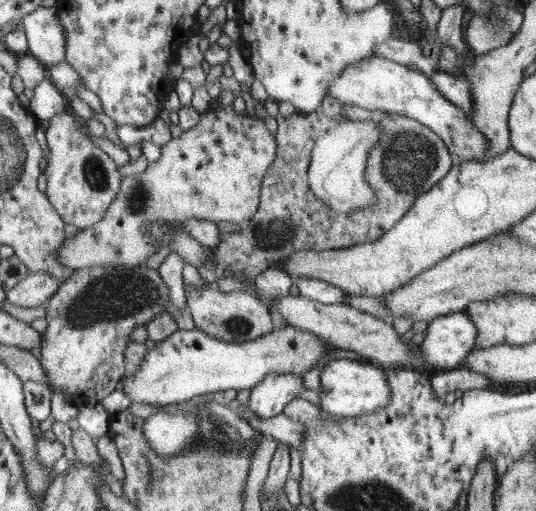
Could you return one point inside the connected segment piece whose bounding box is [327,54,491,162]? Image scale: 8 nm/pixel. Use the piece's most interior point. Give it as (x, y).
(375, 83)

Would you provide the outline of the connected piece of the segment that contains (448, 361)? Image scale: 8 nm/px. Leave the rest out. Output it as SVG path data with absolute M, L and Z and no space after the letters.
M462 311L454 312L431 320L419 348L422 350L424 360L431 365L431 369L445 371L459 367L474 350L476 339L478 339L478 328L472 318Z

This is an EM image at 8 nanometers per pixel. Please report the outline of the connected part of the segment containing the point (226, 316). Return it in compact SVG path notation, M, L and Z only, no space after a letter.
M183 283L183 290L186 298L185 309L190 310L196 324L195 329L210 337L228 343L241 344L259 339L260 336L274 331L270 310L260 298L251 296L247 292L220 292L215 285L195 288L195 286L187 286L186 283Z

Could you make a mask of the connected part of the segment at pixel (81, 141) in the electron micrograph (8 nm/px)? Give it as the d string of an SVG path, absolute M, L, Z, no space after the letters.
M69 105L58 116L50 118L50 126L45 131L48 156L44 168L44 186L48 200L55 205L59 215L68 224L74 224L78 230L82 230L104 218L123 184L120 184L120 174L110 155L91 140L84 132L84 126L76 126L76 118L70 116L68 111Z

